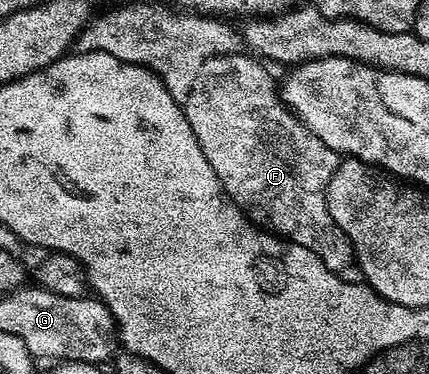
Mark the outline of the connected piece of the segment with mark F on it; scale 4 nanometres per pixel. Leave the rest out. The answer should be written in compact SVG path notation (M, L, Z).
M236 52L230 56L207 58L199 70L199 78L195 78L195 86L191 86L191 94L187 94L183 102L185 117L191 122L191 130L195 130L203 158L211 162L211 170L215 170L223 190L248 219L283 240L307 246L311 254L323 258L327 270L344 273L344 268L354 263L353 247L347 234L343 234L331 218L325 197L331 174L338 166L338 153L325 147L325 143L290 112L281 99L278 81L273 81L272 74L264 67L266 65L253 54Z

